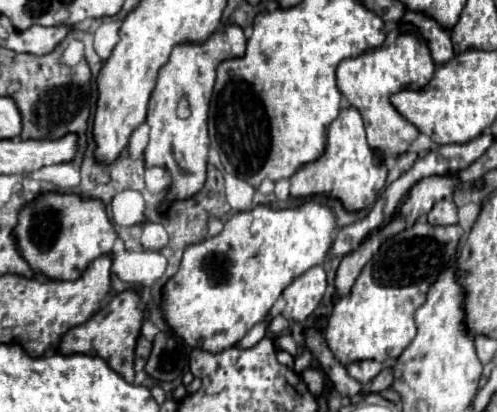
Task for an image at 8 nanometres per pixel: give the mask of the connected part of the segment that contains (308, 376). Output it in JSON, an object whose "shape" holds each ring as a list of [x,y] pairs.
{"shape":[[[307,368],[301,376],[303,376],[305,384],[309,386],[309,390],[311,390],[315,396],[319,396],[321,390],[323,390],[323,378],[321,378],[321,374],[319,374],[315,368]]]}

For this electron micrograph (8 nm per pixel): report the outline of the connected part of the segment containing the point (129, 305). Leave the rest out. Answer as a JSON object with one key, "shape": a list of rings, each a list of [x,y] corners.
{"shape":[[[133,290],[115,294],[85,324],[71,328],[63,336],[57,352],[63,352],[65,356],[69,356],[71,352],[93,352],[95,350],[95,354],[103,356],[103,360],[107,360],[107,364],[111,364],[111,368],[115,368],[115,372],[119,372],[119,376],[123,376],[123,380],[133,382],[133,376],[135,376],[133,350],[135,350],[135,340],[139,336],[139,328],[143,322],[143,312],[139,312],[137,302],[139,302],[139,294],[135,294]]]}

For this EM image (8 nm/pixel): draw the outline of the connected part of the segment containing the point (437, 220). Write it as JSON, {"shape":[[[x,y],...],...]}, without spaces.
{"shape":[[[451,198],[435,202],[435,206],[429,212],[429,222],[435,226],[445,226],[445,224],[457,224],[457,206]]]}

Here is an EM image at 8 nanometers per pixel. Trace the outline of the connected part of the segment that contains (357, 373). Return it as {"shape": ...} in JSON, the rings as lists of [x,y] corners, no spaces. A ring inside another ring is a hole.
{"shape":[[[363,360],[363,362],[353,362],[347,366],[347,372],[359,380],[361,384],[367,384],[369,380],[373,380],[379,372],[383,370],[383,364],[381,362],[375,362],[375,360]]]}

